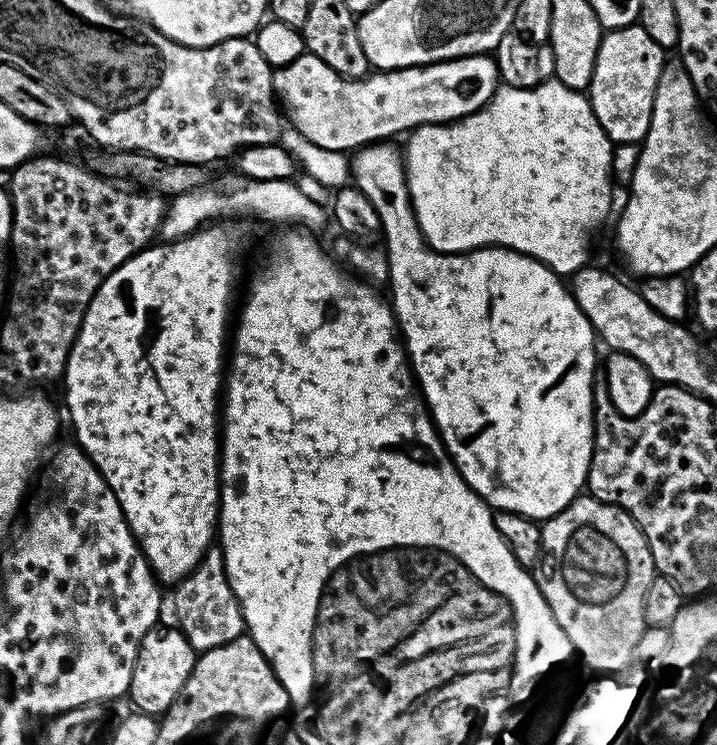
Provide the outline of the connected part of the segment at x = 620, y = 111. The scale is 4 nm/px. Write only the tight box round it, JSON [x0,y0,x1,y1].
[590,23,665,145]

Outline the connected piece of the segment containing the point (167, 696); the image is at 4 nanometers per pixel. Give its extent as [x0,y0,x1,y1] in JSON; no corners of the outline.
[127,626,197,718]

